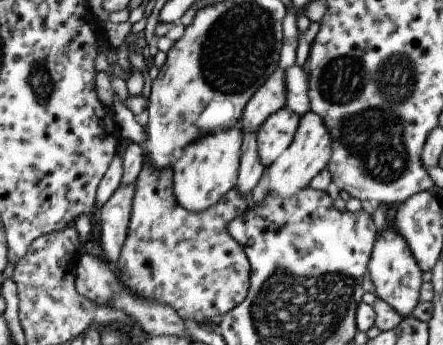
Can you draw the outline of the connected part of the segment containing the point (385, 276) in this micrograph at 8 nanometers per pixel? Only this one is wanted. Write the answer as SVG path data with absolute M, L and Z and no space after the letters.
M385 226L379 233L372 249L368 272L377 297L396 309L404 318L412 315L420 301L423 272L413 257L409 244L401 232L393 226Z

